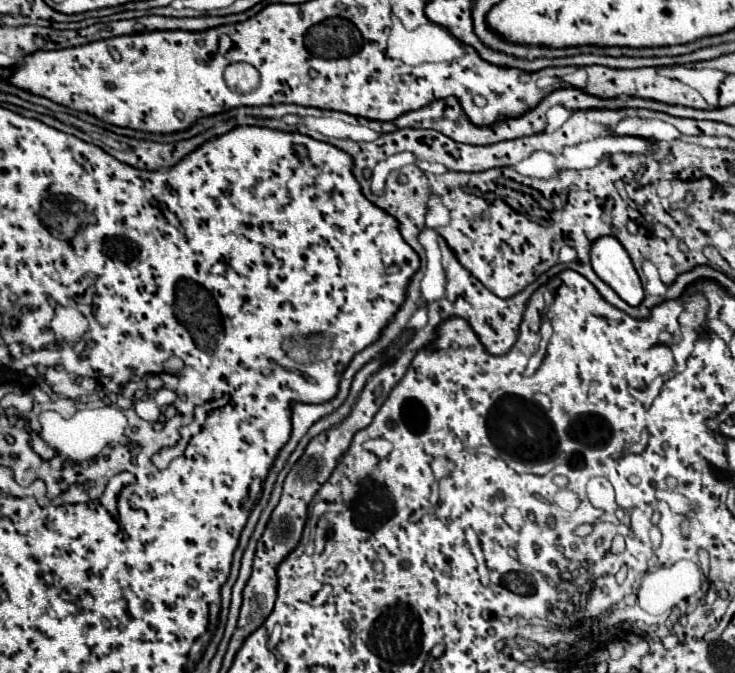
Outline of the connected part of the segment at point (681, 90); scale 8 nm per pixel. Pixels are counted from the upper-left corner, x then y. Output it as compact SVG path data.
M586 66L588 72L588 84L586 92L600 96L600 98L614 98L614 96L640 96L650 100L660 100L666 104L682 104L692 108L708 108L704 98L700 94L692 94L692 88L684 88L682 82L666 78L658 74L658 68L634 68L634 70L618 70L618 68L606 68L606 66Z

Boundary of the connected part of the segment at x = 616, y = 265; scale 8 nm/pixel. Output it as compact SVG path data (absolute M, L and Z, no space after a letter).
M614 236L594 240L590 248L590 262L594 272L630 306L638 306L644 298L638 272L630 262L628 252Z

